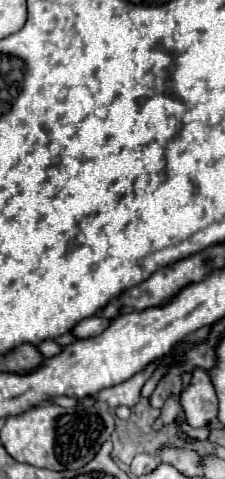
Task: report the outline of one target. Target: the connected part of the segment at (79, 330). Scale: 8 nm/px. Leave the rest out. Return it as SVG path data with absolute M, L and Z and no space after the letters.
M94 315L94 317L88 317L88 319L80 321L80 323L76 323L76 327L72 329L72 335L76 339L94 337L94 335L100 335L108 327L108 323L110 323L110 319L104 319L104 317Z

